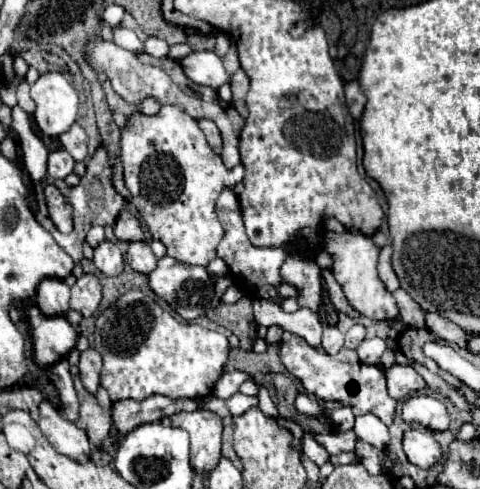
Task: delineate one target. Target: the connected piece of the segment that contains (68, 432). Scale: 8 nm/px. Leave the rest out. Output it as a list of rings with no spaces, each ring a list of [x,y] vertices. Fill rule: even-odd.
[[[49,401],[39,403],[39,427],[49,439],[49,443],[63,455],[83,463],[91,455],[91,445],[87,439],[87,433],[79,429],[75,423],[67,421],[63,415],[59,415]]]

